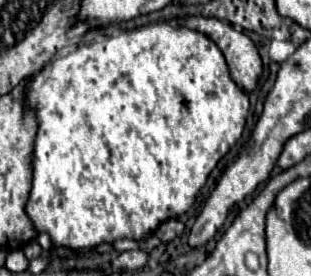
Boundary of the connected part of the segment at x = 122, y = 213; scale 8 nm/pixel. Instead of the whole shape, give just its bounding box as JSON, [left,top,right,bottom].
[25,20,250,250]

